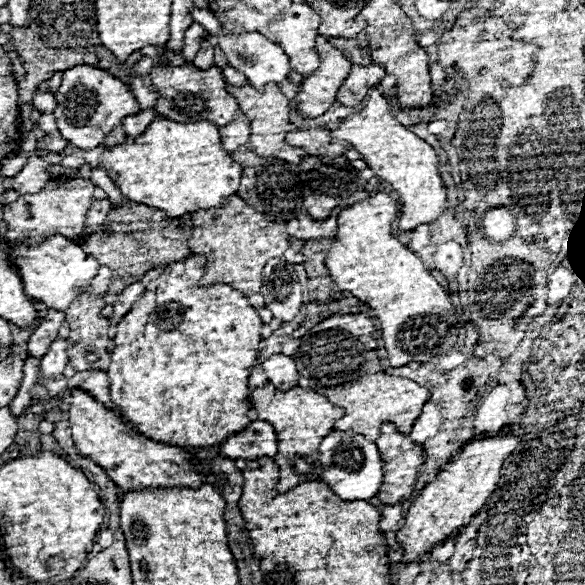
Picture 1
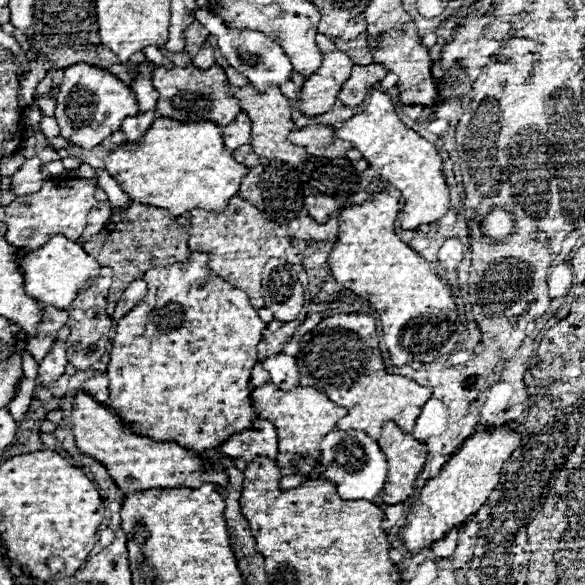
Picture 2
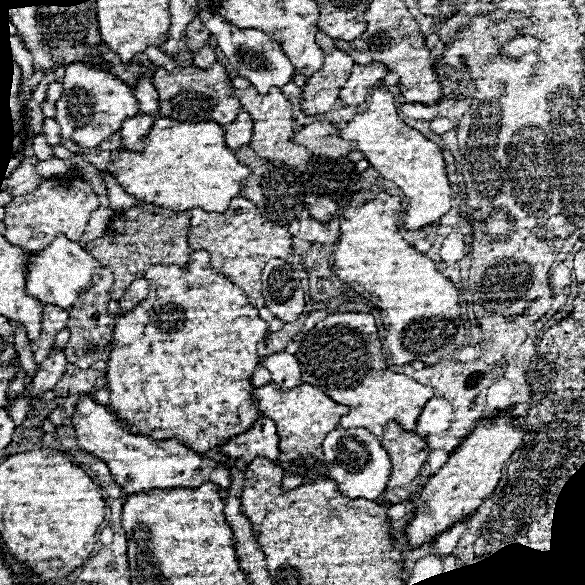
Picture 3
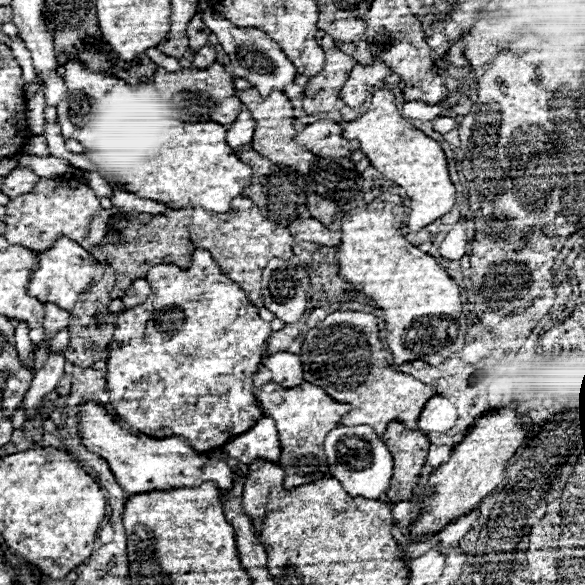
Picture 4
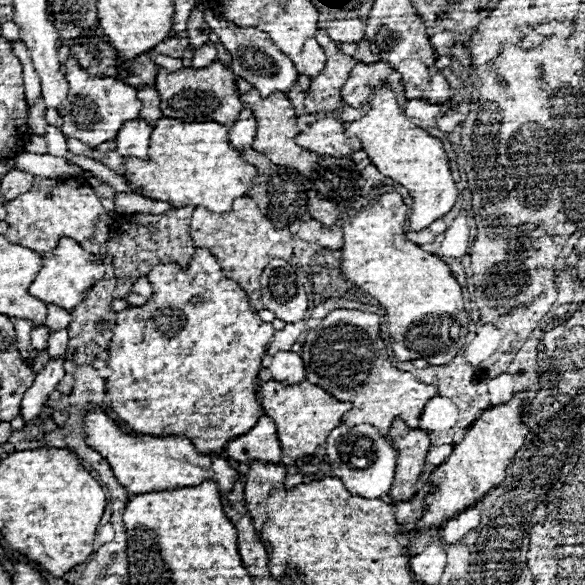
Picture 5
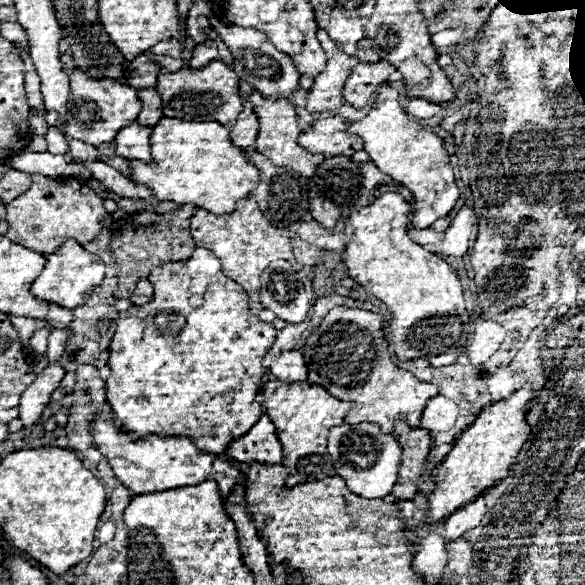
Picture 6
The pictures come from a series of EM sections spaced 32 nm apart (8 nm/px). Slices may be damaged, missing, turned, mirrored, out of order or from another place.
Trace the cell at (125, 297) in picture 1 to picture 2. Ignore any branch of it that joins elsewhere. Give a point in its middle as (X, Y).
(134, 293)

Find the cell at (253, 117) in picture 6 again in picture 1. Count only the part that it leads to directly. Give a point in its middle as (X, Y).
(234, 135)

